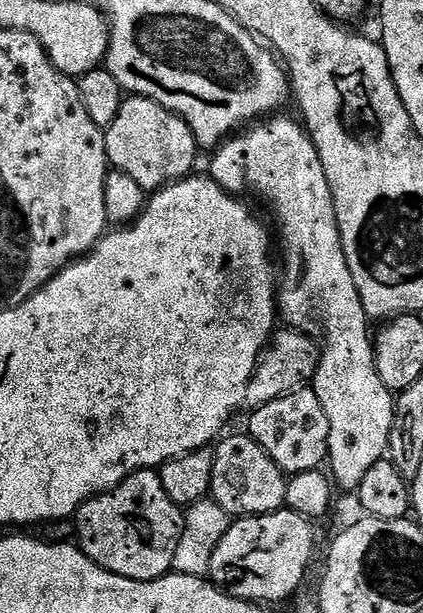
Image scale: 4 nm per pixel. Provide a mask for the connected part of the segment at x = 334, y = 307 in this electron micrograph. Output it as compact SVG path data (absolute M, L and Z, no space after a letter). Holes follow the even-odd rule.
M272 115L262 123L255 123L246 131L232 136L214 150L215 158L211 161L209 176L212 181L232 195L252 193L260 197L271 208L275 221L280 225L277 229L277 249L283 252L281 261L281 280L277 289L277 309L288 326L300 329L316 343L321 343L319 366L315 372L313 388L325 417L329 419L328 451L326 460L331 463L330 476L334 484L343 489L358 491L363 486L365 475L375 472L378 461L388 456L389 435L393 431L393 415L395 414L395 397L391 390L381 383L381 375L375 366L375 347L373 329L370 329L369 318L361 303L361 295L357 295L357 283L353 283L353 275L349 271L349 263L345 259L345 251L339 234L337 211L333 203L333 191L329 187L329 179L325 179L325 167L321 167L321 155L311 142L311 136L298 120L287 115ZM295 261L303 261L303 274L299 282L295 282Z

